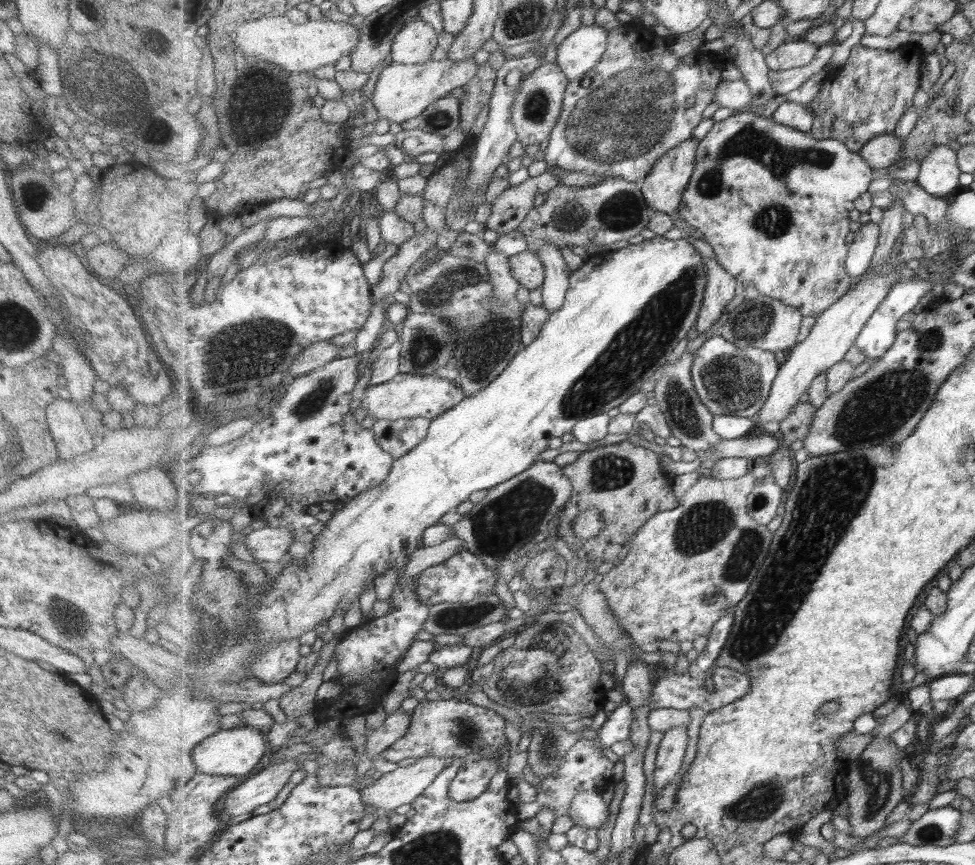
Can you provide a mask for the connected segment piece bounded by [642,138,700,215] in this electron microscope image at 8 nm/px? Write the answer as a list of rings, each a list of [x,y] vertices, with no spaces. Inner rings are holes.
[[[691,138],[679,147],[673,148],[655,164],[653,171],[642,182],[642,192],[650,208],[655,211],[675,215],[683,202],[683,196],[690,191],[695,164],[698,159],[699,140]]]

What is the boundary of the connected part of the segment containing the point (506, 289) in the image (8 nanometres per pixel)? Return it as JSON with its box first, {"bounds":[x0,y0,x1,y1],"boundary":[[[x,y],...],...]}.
{"bounds":[484,244,519,302],"boundary":[[[491,244],[491,252],[484,263],[490,272],[490,283],[494,288],[492,300],[494,302],[507,302],[514,300],[519,290],[519,281],[513,276],[511,257],[501,253]]]}

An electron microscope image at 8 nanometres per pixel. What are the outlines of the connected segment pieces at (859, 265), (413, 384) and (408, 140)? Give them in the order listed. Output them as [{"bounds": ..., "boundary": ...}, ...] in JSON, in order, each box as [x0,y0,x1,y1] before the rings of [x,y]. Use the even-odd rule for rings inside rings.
[{"bounds":[846,223,880,277],"boundary":[[[867,223],[855,232],[854,241],[846,259],[846,269],[852,277],[863,276],[873,264],[879,247],[880,223]]]},{"bounds":[362,373,467,421],"boundary":[[[399,373],[393,380],[385,384],[373,385],[365,391],[362,407],[366,408],[367,415],[377,421],[383,418],[397,420],[399,418],[428,418],[431,421],[444,412],[451,410],[467,398],[467,392],[459,385],[459,381],[447,380],[436,374],[421,376],[420,374]]]},{"bounds":[394,129,446,158],"boundary":[[[403,129],[396,136],[397,141],[394,143],[394,146],[411,158],[427,154],[427,152],[434,152],[439,155],[446,152],[446,138],[426,132],[423,129]]]}]

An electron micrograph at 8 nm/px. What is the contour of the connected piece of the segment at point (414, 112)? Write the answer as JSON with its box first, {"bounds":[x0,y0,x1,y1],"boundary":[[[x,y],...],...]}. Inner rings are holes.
{"bounds":[372,57,480,124],"boundary":[[[448,57],[441,61],[430,60],[425,64],[397,64],[392,62],[390,65],[383,68],[380,72],[376,82],[374,91],[372,93],[372,104],[378,111],[378,117],[386,119],[390,123],[403,124],[406,121],[413,120],[423,115],[434,103],[439,99],[445,98],[451,94],[456,88],[464,87],[475,75],[478,74],[480,65],[474,59],[461,60],[454,62]]]}

